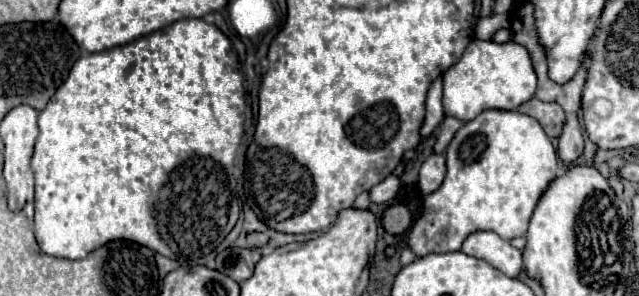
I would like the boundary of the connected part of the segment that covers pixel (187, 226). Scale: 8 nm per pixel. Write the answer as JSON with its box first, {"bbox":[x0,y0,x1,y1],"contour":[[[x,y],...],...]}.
{"bbox":[32,18,244,264],"contour":[[[182,18],[130,44],[80,56],[66,82],[58,88],[58,92],[38,116],[39,134],[32,156],[32,170],[36,178],[34,234],[40,250],[56,258],[76,260],[88,256],[92,250],[104,246],[110,240],[132,240],[180,264],[190,264],[192,260],[210,254],[234,228],[240,214],[232,170],[244,134],[244,110],[244,76],[238,70],[238,58],[234,56],[232,42],[214,24],[206,24],[202,18]]]}

